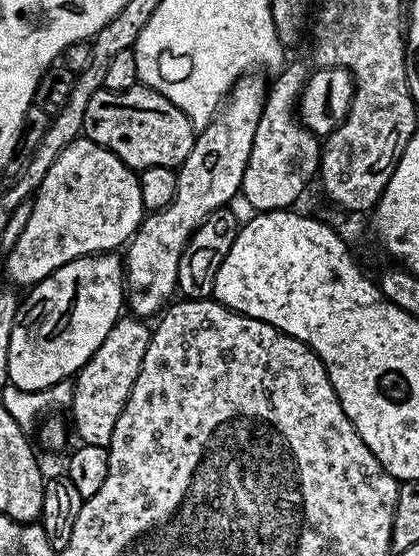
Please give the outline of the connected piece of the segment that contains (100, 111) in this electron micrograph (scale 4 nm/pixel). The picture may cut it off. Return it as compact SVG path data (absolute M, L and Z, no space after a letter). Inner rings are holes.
M138 84L127 88L127 92L111 92L110 90L102 88L99 92L95 92L95 96L91 96L91 100L87 103L87 116L85 117L85 129L83 131L84 137L91 139L95 144L99 144L103 148L107 148L110 152L116 156L117 159L129 167L134 172L140 172L147 168L155 168L156 166L171 166L178 167L183 165L187 160L187 152L191 152L193 147L193 140L195 137L195 127L193 121L188 118L175 104L171 104L171 100L167 100L167 96L163 96L158 90L152 90L150 86L144 84Z

